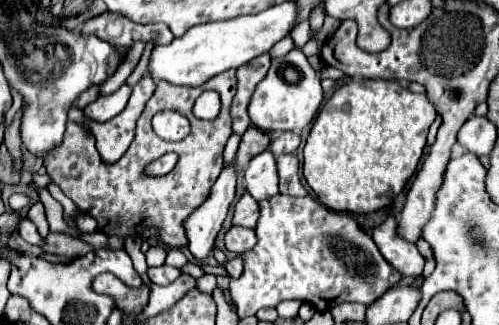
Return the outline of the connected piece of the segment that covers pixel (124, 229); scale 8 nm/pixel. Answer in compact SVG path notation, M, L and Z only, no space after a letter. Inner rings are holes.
M235 69L223 71L215 77L211 77L201 87L183 87L183 85L171 85L169 81L157 81L157 89L153 97L147 101L135 129L135 139L127 153L115 163L115 165L103 165L95 141L91 135L85 133L81 125L67 123L67 131L63 135L61 145L57 145L51 153L43 157L43 165L47 169L47 175L61 187L61 191L79 207L79 211L89 213L103 225L105 235L119 235L129 237L135 235L135 231L143 231L145 227L157 227L161 231L159 241L165 243L171 249L185 247L187 237L183 233L183 221L199 207L207 193L211 191L211 185L219 177L223 169L223 147L231 135L231 117L229 107L235 95ZM213 89L221 95L221 111L213 121L203 121L193 115L193 103L195 99L207 91ZM173 109L185 115L191 121L191 133L179 143L163 141L161 137L155 137L151 129L151 119L157 111ZM161 153L177 153L179 161L175 169L169 175L163 177L143 177L143 169L149 161L155 161L161 157Z

